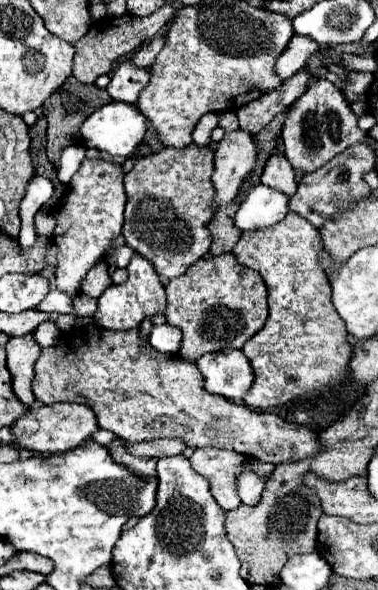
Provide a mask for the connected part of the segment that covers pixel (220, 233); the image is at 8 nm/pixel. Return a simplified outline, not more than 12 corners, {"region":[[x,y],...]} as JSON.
{"region":[[243,189],[229,207],[209,223],[213,237],[209,255],[217,257],[235,247],[241,231],[233,225]]}

